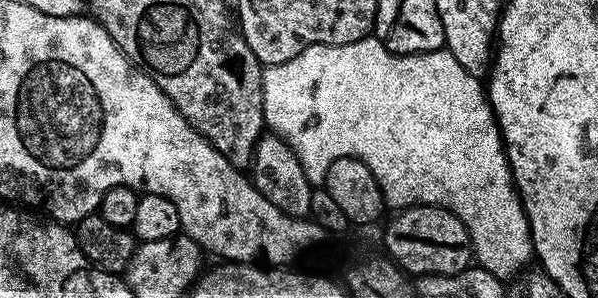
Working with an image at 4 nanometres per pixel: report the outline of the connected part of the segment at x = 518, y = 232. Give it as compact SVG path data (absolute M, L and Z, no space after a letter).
M367 37L349 43L348 45L312 45L304 49L292 61L284 61L275 67L266 67L262 72L262 92L264 93L264 117L266 127L273 134L278 135L296 153L300 165L304 169L304 177L312 185L322 185L326 182L328 165L340 157L356 157L372 169L372 177L382 190L382 198L387 208L405 209L408 207L443 207L451 211L460 222L466 226L470 235L470 246L473 258L477 266L483 267L488 273L492 273L497 279L509 280L509 275L514 275L529 259L532 259L534 241L530 237L530 221L526 217L526 211L522 208L522 200L518 188L514 185L514 175L510 171L510 162L506 156L506 142L502 140L502 130L494 116L494 110L490 108L490 100L485 91L483 82L475 75L470 75L456 57L445 49L429 51L419 55L397 55L389 51L383 43L373 37Z

